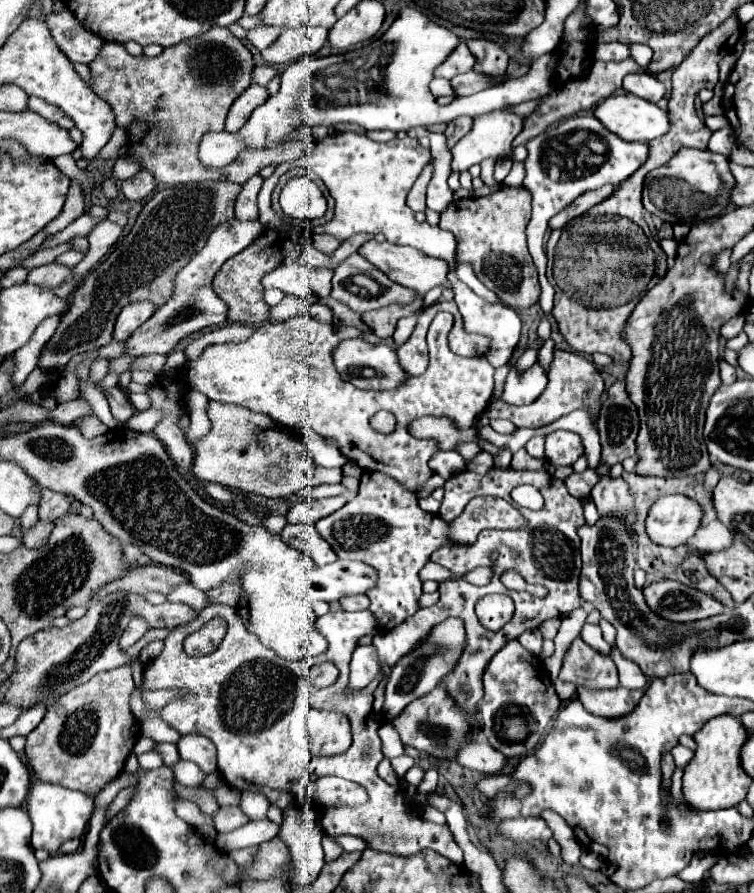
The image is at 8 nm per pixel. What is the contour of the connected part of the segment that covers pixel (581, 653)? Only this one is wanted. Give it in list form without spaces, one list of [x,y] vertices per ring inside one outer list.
[[[576,638],[564,658],[560,680],[592,690],[610,690],[618,686],[618,670],[610,656],[596,652],[586,642]]]

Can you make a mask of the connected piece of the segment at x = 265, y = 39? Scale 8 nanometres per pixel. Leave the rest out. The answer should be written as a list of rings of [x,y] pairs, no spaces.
[[[258,26],[258,28],[254,28],[254,30],[248,30],[248,32],[246,32],[246,38],[248,38],[258,50],[264,50],[266,46],[274,44],[280,34],[282,34],[282,28],[278,28],[278,26]]]

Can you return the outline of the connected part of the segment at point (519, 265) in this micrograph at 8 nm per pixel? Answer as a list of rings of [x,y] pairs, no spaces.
[[[504,188],[484,198],[454,200],[440,214],[438,224],[456,236],[456,262],[468,262],[476,278],[510,308],[530,308],[540,300],[538,270],[526,248],[530,200],[532,196],[524,188]]]

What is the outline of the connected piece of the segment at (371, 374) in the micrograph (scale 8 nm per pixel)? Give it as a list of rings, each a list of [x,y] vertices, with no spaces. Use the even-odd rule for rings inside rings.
[[[360,338],[342,340],[340,346],[334,350],[334,364],[344,380],[350,380],[354,386],[364,390],[396,390],[408,380],[408,374],[402,370],[394,348],[384,344],[370,344]]]

